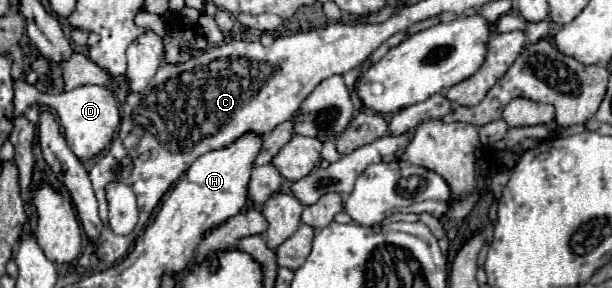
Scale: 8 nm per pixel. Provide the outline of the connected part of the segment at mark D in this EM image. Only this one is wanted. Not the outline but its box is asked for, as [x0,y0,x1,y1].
[40,86,120,160]

